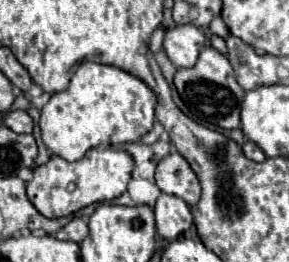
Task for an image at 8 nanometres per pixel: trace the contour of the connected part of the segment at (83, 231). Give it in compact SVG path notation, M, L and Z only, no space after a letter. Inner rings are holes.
M74 217L66 227L62 227L58 233L56 233L56 239L60 241L74 241L74 243L82 243L88 235L88 227L86 223L80 219L80 217Z

